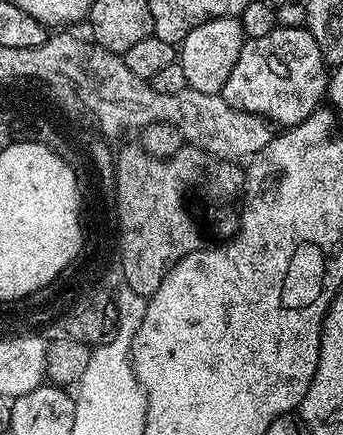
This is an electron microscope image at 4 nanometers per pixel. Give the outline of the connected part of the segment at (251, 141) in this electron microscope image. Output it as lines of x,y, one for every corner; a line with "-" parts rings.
187,87
179,94
180,111
176,111
176,117
180,113
180,121
176,121
176,131
180,131
187,146
203,149
219,162
238,160
241,162
243,159
249,159
264,147
268,147
268,143
274,138
275,126
266,118
232,107
217,93
205,93

